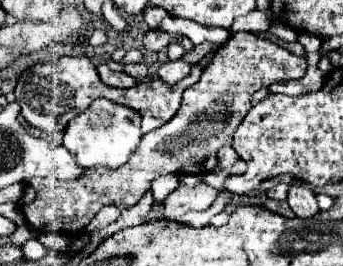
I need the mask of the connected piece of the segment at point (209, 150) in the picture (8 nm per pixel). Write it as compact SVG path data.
M249 32L233 34L229 42L217 50L213 64L203 70L201 80L183 94L183 102L175 118L167 126L147 132L125 166L95 166L75 182L46 182L46 177L37 177L25 184L19 206L27 224L37 232L59 232L73 240L89 226L103 206L135 206L151 188L151 182L161 174L213 172L219 148L233 144L233 134L239 122L253 106L253 94L275 82L303 78L305 68L307 62L303 56L291 54L289 50Z

